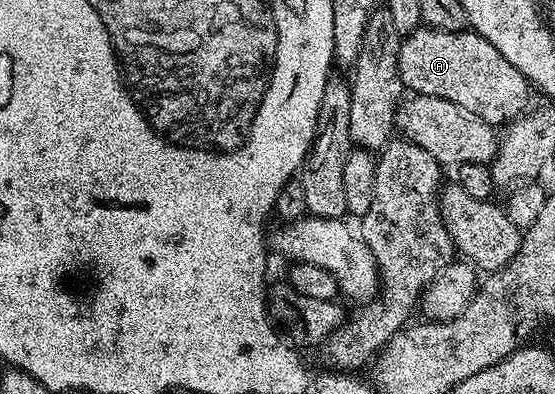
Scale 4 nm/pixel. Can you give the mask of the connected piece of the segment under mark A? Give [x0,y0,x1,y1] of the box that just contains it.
[398,26,529,126]

